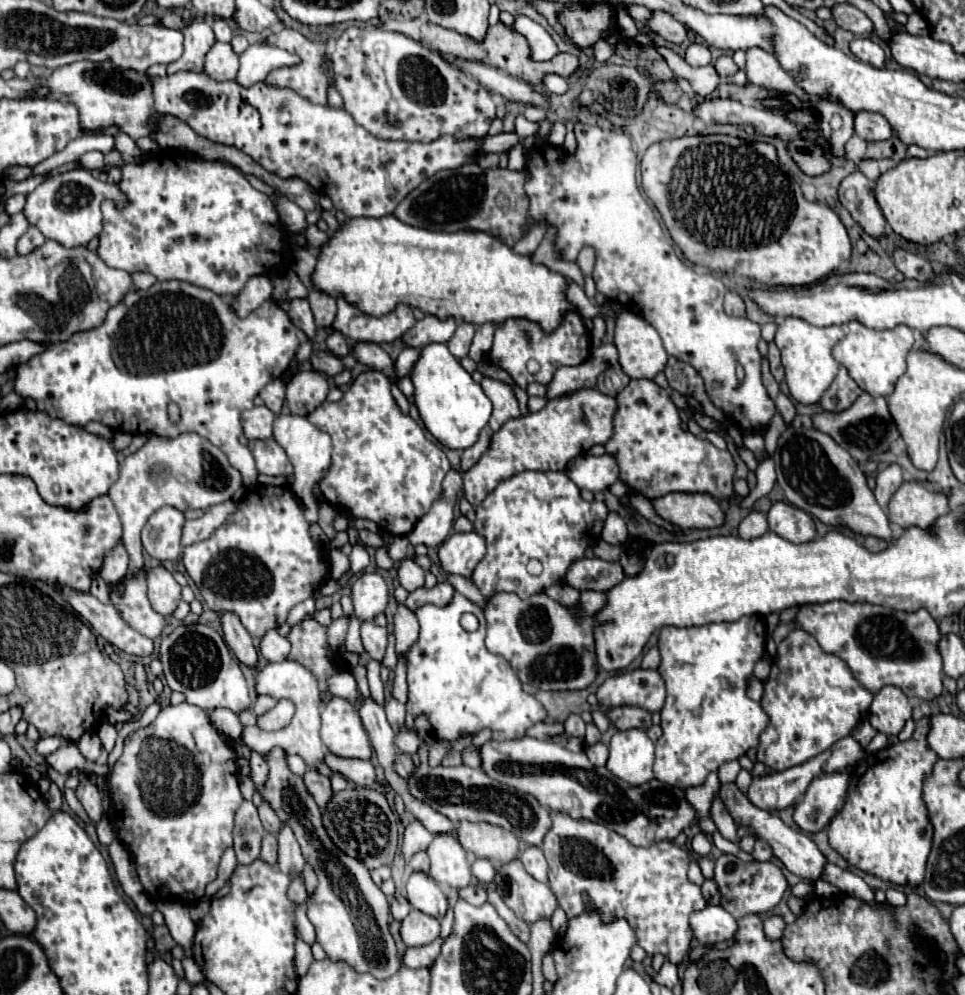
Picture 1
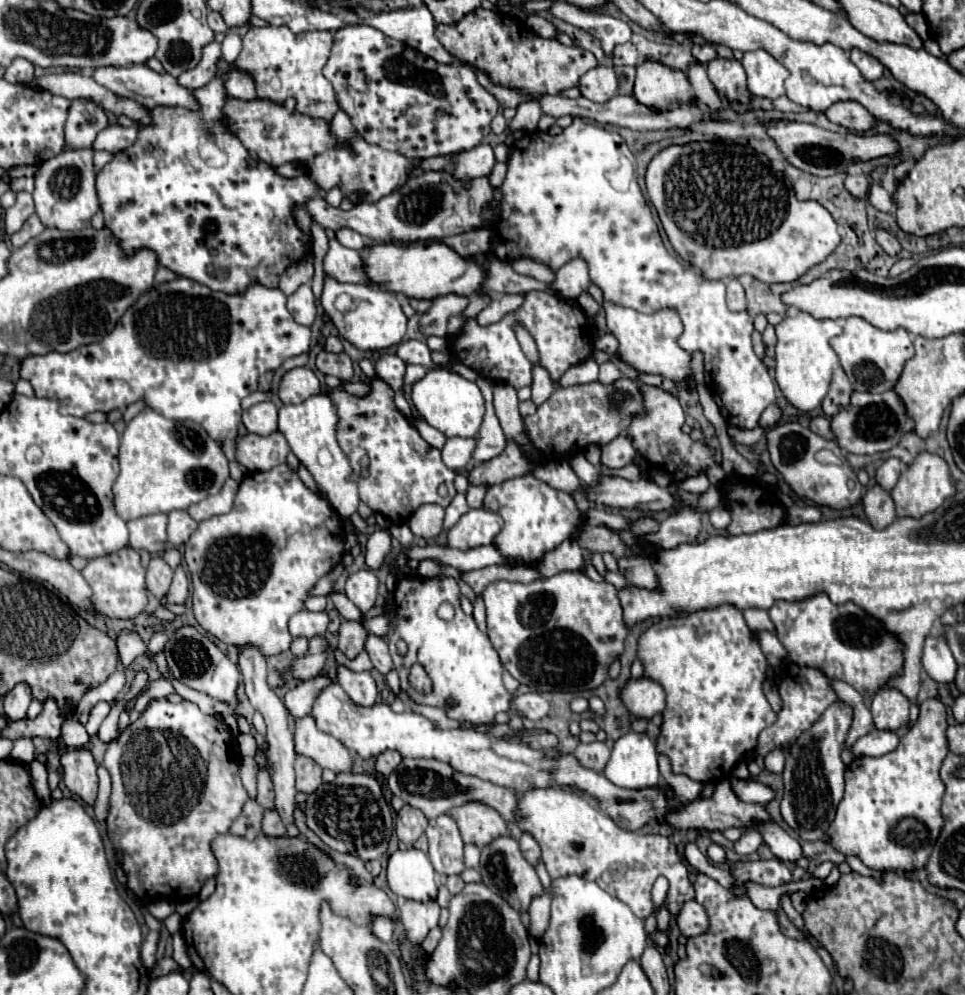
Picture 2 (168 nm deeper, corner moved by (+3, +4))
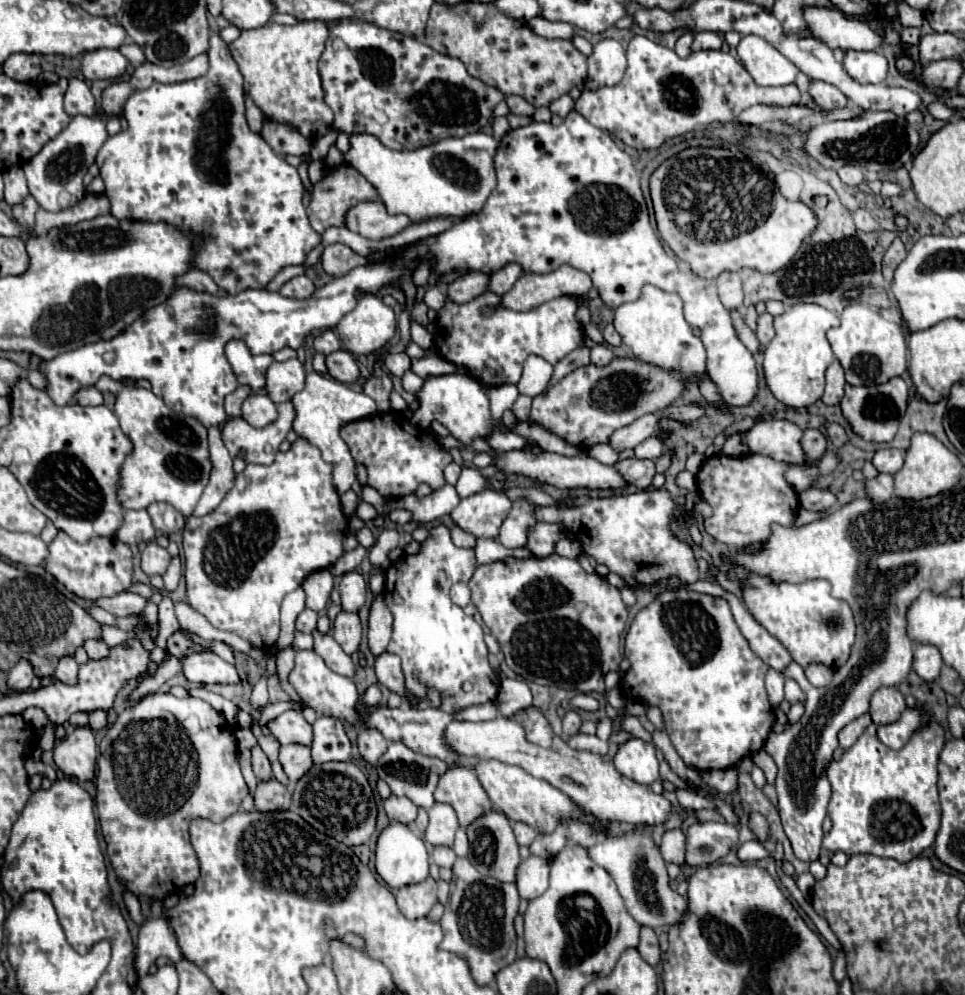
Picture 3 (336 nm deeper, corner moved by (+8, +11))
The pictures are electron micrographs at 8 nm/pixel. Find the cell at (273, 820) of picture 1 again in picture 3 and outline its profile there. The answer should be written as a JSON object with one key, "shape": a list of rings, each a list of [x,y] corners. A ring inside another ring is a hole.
{"shape":[[[254,746],[252,748],[252,768],[254,768],[254,774],[256,778],[260,778],[262,782],[268,782],[272,780],[272,768],[270,768],[270,760],[268,756],[262,752],[260,746]]]}

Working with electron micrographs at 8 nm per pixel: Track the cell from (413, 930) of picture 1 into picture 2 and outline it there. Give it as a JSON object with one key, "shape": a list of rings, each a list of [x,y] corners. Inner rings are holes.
{"shape":[[[405,901],[399,909],[399,919],[405,927],[407,937],[413,943],[421,943],[429,929],[433,929],[439,921],[439,905],[437,901]]]}

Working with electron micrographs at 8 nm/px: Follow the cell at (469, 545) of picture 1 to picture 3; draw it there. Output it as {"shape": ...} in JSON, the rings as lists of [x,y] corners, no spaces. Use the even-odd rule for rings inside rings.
{"shape":[[[484,490],[460,500],[450,516],[458,528],[476,538],[496,538],[510,506],[512,500],[502,492]]]}

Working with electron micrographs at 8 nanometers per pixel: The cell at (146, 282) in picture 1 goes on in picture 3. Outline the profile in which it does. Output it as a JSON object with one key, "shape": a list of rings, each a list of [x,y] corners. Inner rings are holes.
{"shape":[[[188,270],[188,274],[184,274],[184,278],[176,278],[176,284],[178,286],[186,286],[186,288],[192,288],[192,290],[204,290],[204,292],[210,292],[210,294],[218,294],[218,286],[214,284],[214,280],[202,272],[202,270]]]}

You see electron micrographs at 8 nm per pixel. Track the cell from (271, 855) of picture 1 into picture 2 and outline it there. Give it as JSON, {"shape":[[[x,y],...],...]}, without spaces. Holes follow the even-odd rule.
{"shape":[[[265,809],[265,815],[263,815],[263,833],[271,835],[271,837],[287,833],[287,829],[285,829],[277,809]]]}

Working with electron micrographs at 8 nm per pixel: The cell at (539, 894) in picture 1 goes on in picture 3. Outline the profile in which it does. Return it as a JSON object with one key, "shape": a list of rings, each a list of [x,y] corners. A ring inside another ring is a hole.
{"shape":[[[492,810],[490,814],[472,822],[466,832],[468,832],[468,840],[470,840],[468,860],[472,862],[472,866],[476,866],[476,870],[480,870],[480,874],[492,876],[500,882],[516,882],[516,870],[518,870],[522,858],[520,858],[518,842],[514,838],[508,818],[502,812]]]}

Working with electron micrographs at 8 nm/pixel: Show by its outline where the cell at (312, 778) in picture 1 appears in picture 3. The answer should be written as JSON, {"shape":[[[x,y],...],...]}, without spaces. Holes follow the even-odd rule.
{"shape":[[[288,744],[280,746],[280,756],[278,756],[286,776],[290,778],[292,784],[296,784],[310,768],[312,768],[312,756],[308,746],[300,744]]]}

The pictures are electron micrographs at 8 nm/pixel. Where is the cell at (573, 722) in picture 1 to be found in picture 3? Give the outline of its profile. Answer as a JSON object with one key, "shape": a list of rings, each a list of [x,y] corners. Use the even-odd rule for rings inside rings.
{"shape":[[[574,710],[566,712],[566,716],[564,716],[564,732],[570,734],[570,736],[578,734],[580,722],[582,722],[582,720],[580,720],[580,714],[578,714],[578,712],[574,712]]]}

